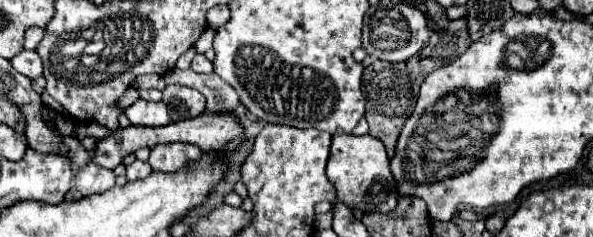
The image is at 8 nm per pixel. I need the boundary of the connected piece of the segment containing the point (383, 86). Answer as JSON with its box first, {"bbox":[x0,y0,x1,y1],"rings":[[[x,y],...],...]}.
{"bbox":[362,18,470,156],"rings":[[[464,18],[462,20],[452,20],[444,30],[434,32],[430,36],[428,44],[418,54],[408,58],[406,62],[376,60],[374,64],[370,64],[364,70],[362,92],[364,92],[364,98],[366,98],[366,120],[370,124],[370,134],[384,142],[388,156],[394,156],[395,154],[400,130],[402,130],[404,122],[408,120],[408,116],[412,114],[412,110],[416,106],[416,98],[418,98],[420,84],[424,82],[424,78],[428,74],[432,74],[434,70],[438,70],[438,68],[454,62],[456,58],[460,58],[460,54],[464,54],[468,50],[468,46],[470,46],[470,38],[466,36]]]}

